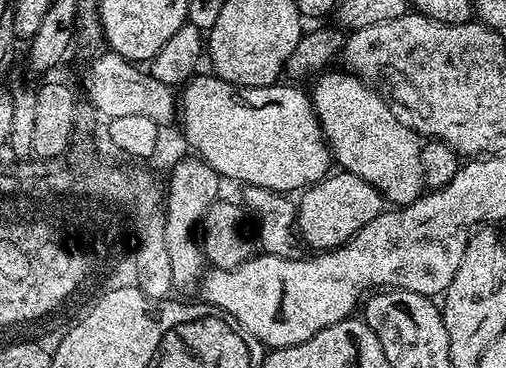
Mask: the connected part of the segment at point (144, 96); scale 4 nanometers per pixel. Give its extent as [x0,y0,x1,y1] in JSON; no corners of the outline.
[82,52,176,128]

